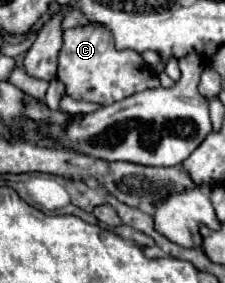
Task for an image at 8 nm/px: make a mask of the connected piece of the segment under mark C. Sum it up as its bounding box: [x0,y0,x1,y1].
[57,26,159,106]

